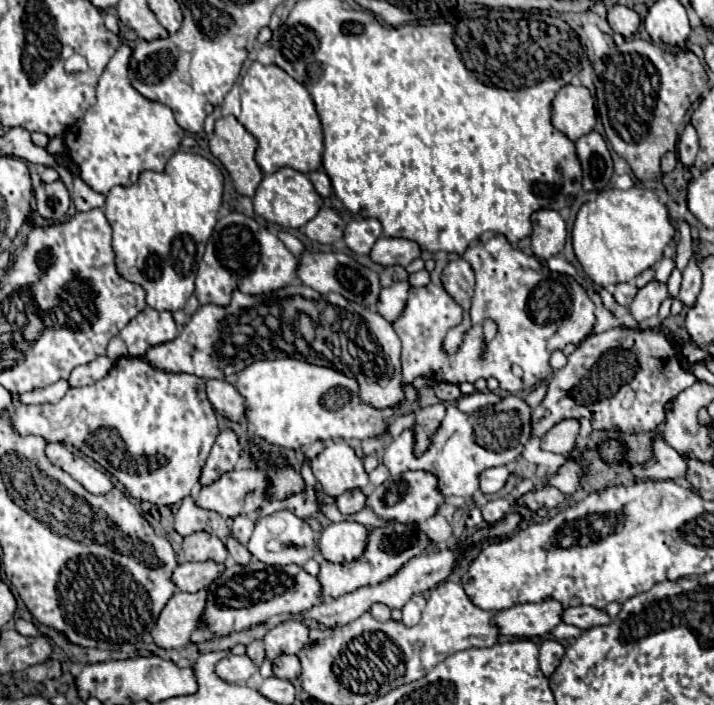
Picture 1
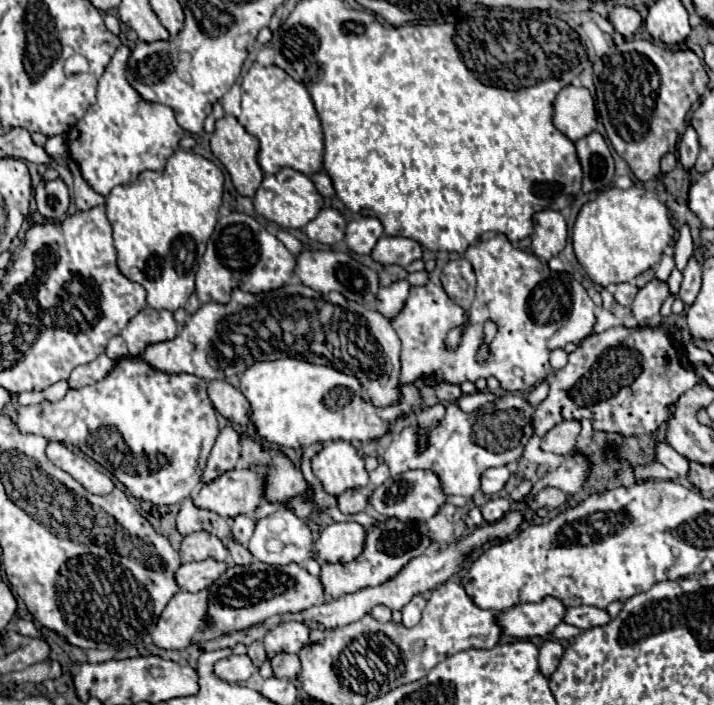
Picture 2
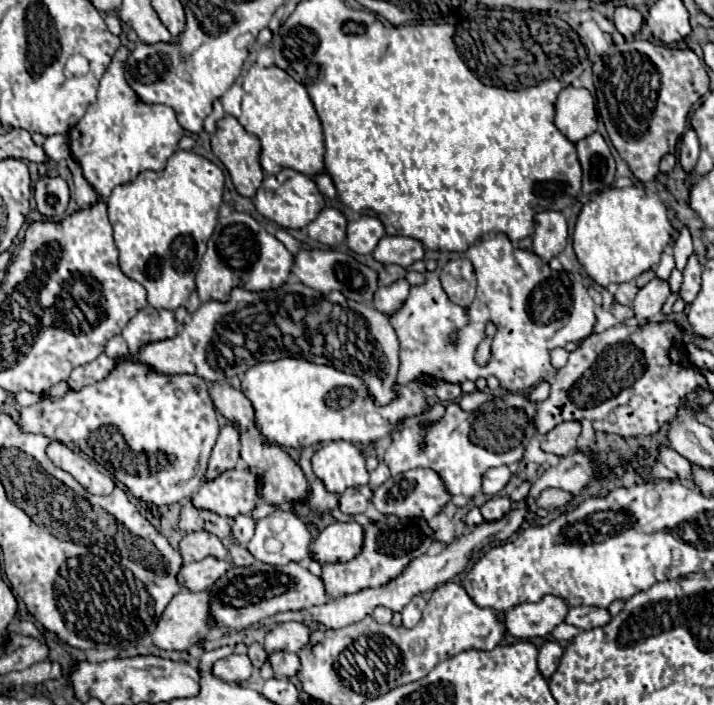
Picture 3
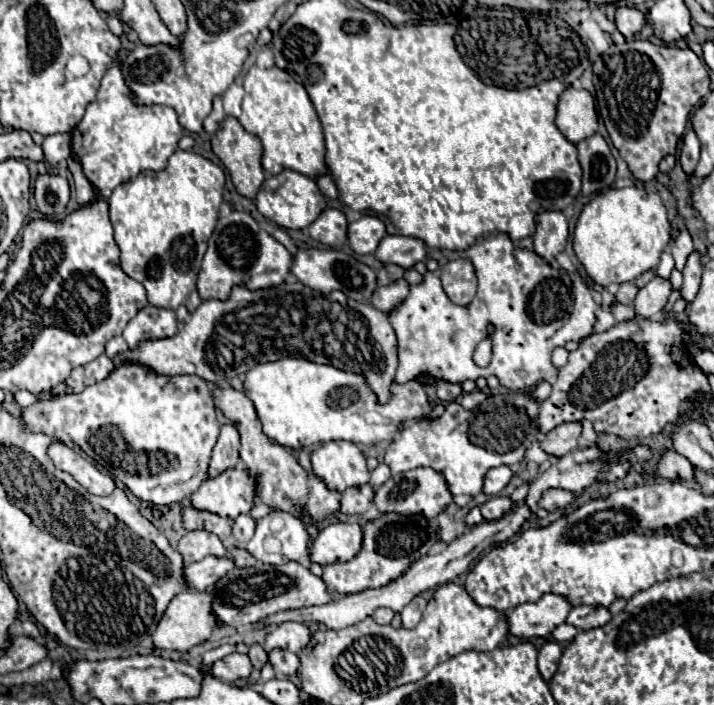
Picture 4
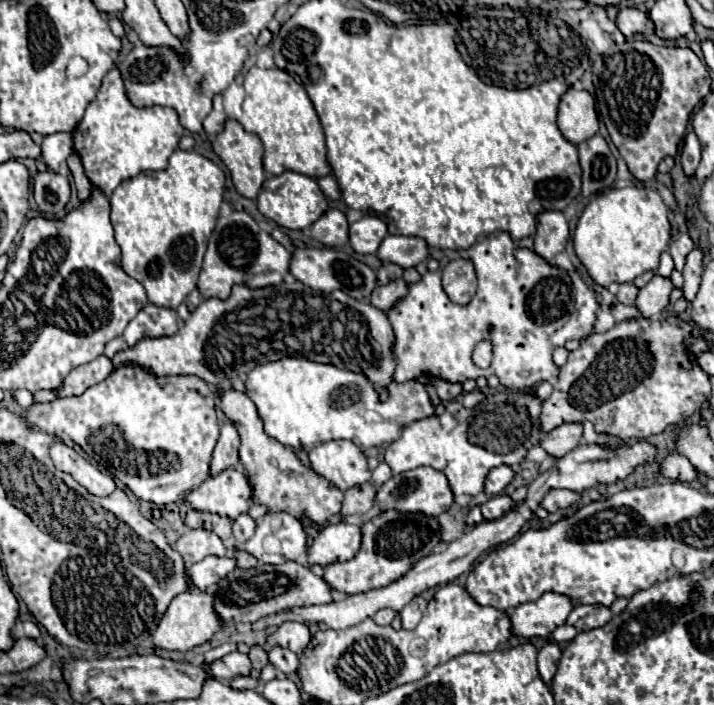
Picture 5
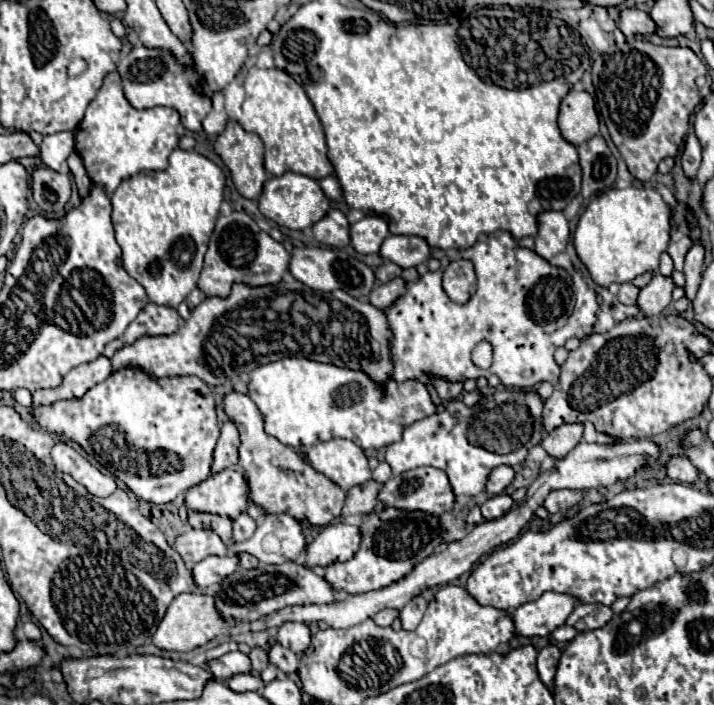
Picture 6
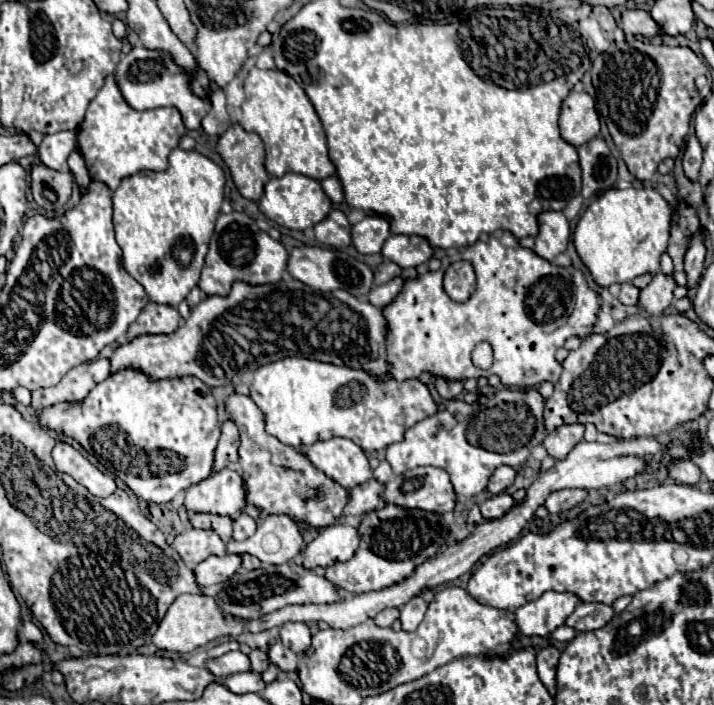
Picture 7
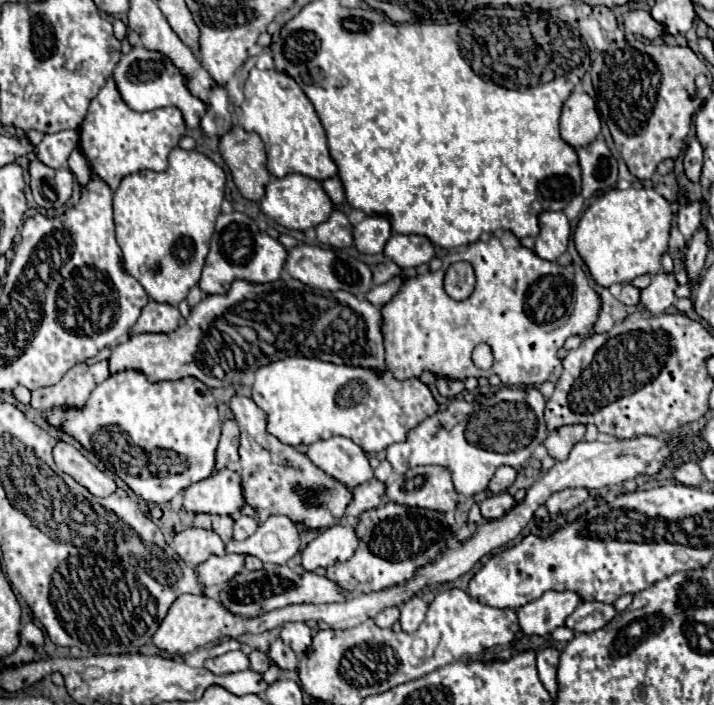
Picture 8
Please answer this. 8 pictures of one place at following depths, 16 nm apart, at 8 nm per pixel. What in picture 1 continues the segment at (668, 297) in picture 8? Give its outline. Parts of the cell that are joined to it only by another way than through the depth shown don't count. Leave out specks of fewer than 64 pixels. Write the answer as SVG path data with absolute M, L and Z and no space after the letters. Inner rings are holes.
M650 282L650 284L646 284L644 288L638 290L636 298L634 298L632 304L628 306L630 316L632 316L636 322L640 322L640 320L644 320L644 318L650 318L650 316L656 316L660 304L662 304L666 298L668 298L668 288L666 288L666 284Z

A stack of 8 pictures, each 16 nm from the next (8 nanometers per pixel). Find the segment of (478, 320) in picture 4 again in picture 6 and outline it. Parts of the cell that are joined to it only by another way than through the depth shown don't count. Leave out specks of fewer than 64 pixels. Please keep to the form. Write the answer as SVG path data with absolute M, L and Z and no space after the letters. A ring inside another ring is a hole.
M508 232L490 236L488 244L476 242L468 250L462 250L458 258L470 260L478 278L478 290L468 304L456 304L446 296L442 288L440 268L438 272L426 272L418 282L408 282L406 294L400 296L388 310L384 310L394 336L390 344L390 354L396 364L394 380L404 382L418 378L420 372L426 372L434 378L444 378L452 382L464 382L468 378L476 380L480 376L488 378L490 374L496 374L502 386L506 386L508 390L534 388L544 380L556 384L560 376L560 366L554 362L554 350L558 346L564 346L568 338L586 338L592 334L598 310L596 292L590 290L584 280L576 282L572 272L552 266L528 248L520 248ZM482 340L488 340L494 350L494 360L488 370L482 370L472 362L472 350Z

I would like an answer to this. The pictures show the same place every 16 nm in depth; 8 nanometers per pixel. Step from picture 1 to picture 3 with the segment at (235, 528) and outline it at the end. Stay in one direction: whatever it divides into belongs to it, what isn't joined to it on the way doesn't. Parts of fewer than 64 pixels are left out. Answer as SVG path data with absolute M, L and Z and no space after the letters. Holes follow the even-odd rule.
M238 516L234 518L234 524L232 524L232 536L238 544L246 546L248 540L252 538L252 532L254 532L254 520L250 516Z

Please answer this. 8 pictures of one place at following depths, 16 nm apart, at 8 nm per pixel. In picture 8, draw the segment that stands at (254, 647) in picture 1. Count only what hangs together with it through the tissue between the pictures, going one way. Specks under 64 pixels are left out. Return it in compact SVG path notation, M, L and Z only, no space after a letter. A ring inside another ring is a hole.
M252 650L252 654L250 654L250 668L254 672L258 672L258 674L264 674L268 670L268 666L270 666L268 654L260 652L260 650Z

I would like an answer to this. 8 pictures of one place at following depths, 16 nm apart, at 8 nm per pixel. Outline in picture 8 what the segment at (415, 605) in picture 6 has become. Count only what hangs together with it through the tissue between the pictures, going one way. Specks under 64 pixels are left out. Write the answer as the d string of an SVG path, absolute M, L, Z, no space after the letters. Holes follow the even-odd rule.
M414 596L412 600L408 600L400 610L402 630L404 632L416 632L416 628L422 624L422 620L426 616L426 610L428 610L428 604L420 596Z

